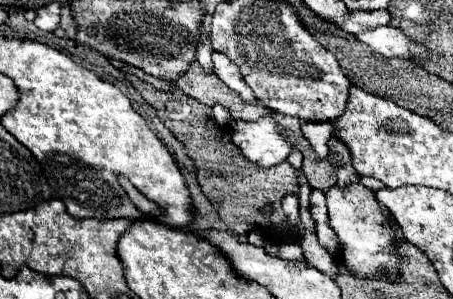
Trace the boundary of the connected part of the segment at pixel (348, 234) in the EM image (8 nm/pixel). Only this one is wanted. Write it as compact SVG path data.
M350 184L350 186L330 186L326 192L326 206L328 206L328 216L330 224L336 230L340 244L342 244L342 256L346 266L358 276L376 276L382 278L382 268L390 272L390 276L398 276L398 264L400 256L396 254L396 240L394 240L394 230L388 226L386 218L382 216L380 204L376 200L376 194L362 184Z

